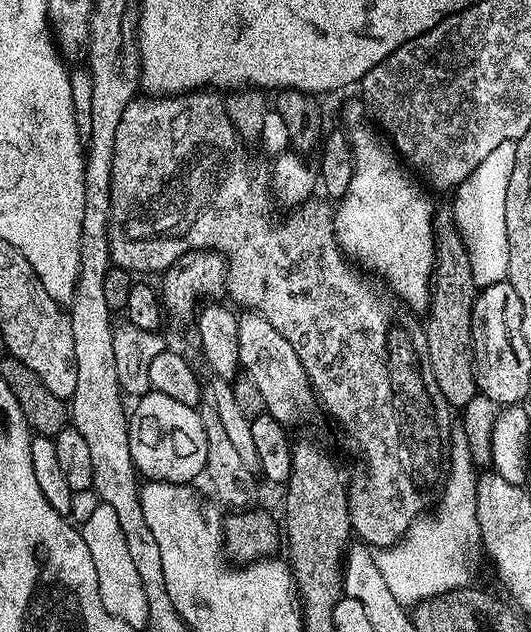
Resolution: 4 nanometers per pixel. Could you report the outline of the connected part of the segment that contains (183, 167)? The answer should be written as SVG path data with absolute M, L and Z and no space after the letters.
M213 90L187 91L185 95L136 97L132 100L128 109L124 109L124 117L120 117L120 126L116 129L116 153L112 153L112 189L110 190L112 209L108 225L110 262L113 266L122 267L131 273L137 271L161 273L167 271L177 259L184 257L190 251L216 251L226 260L226 289L229 298L234 298L239 303L239 308L253 309L268 321L272 321L272 326L280 332L280 337L284 337L284 341L288 341L292 349L296 349L296 357L300 357L308 373L321 410L327 411L350 434L351 441L358 446L358 451L366 462L366 475L370 478L366 483L366 491L349 492L350 526L353 534L371 548L392 547L406 538L407 531L419 522L420 517L425 516L422 514L426 510L429 512L435 506L436 496L443 486L444 476L448 471L452 408L444 393L440 393L440 385L436 385L436 376L432 373L432 361L428 361L426 328L420 322L419 316L401 302L385 303L378 296L377 289L365 279L367 276L346 258L342 246L338 244L338 236L334 233L335 208L325 198L322 200L318 199L319 197L311 197L305 203L299 203L289 212L290 216L287 217L286 223L274 219L275 204L271 196L267 192L266 196L262 192L261 185L254 180L254 175L250 172L250 163L246 160L246 151L242 146L244 146L243 140L236 133L226 112L225 98Z

